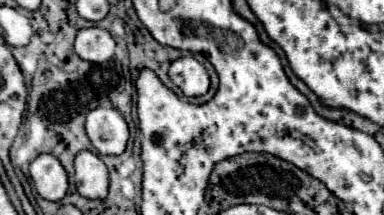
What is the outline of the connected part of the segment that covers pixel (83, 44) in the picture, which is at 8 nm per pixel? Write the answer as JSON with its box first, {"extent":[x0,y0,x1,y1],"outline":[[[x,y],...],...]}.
{"extent":[74,26,114,64],"outline":[[[90,26],[90,28],[80,28],[76,32],[74,40],[74,50],[82,60],[88,60],[92,64],[104,64],[114,56],[114,38],[108,30]]]}

